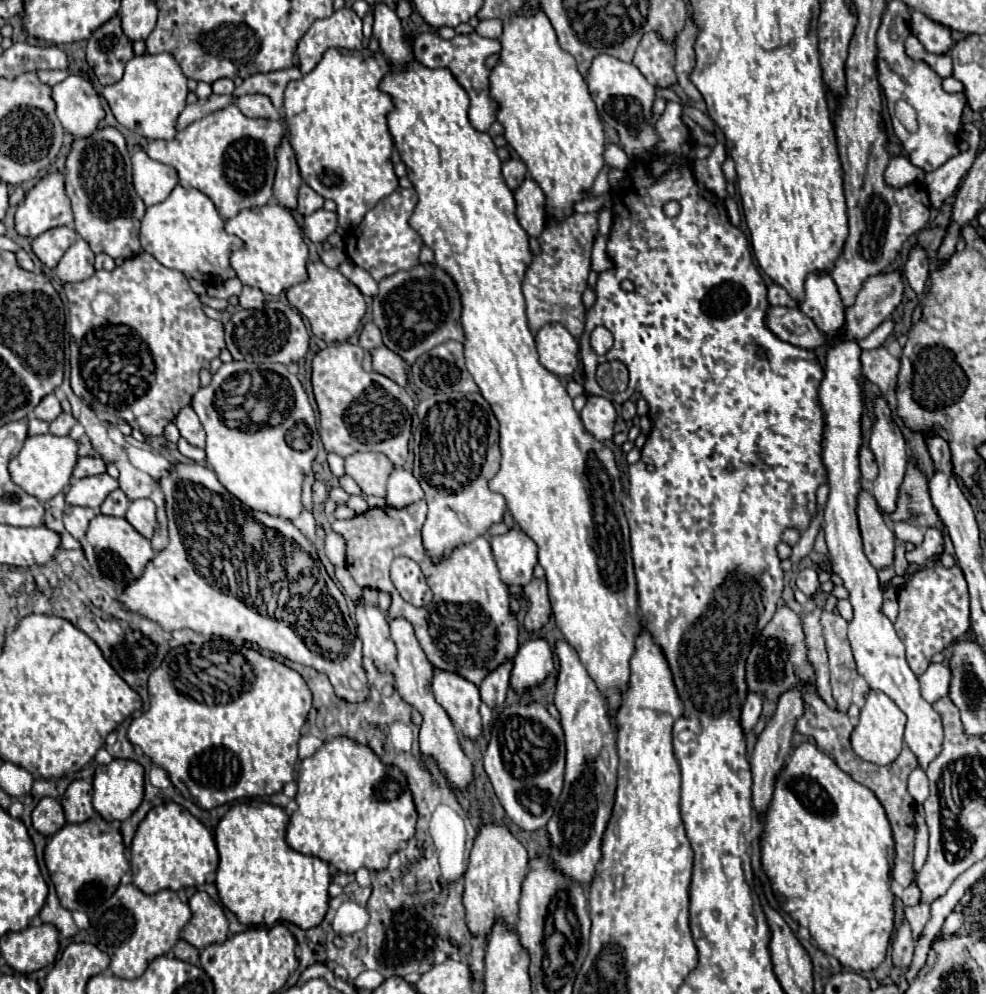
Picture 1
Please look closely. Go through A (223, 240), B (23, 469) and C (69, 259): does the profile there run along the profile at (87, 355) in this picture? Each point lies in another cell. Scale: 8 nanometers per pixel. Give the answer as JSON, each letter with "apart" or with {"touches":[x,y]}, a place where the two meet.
{"A":{"touches":[165,265]},"B":"apart","C":{"touches":[81,280]}}

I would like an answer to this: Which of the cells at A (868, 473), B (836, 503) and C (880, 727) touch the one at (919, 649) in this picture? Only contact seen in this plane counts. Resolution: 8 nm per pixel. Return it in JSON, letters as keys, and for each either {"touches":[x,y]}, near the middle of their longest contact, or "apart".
{"A":"apart","B":{"touches":[904,651]},"C":"apart"}

